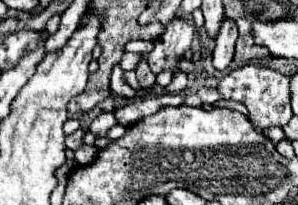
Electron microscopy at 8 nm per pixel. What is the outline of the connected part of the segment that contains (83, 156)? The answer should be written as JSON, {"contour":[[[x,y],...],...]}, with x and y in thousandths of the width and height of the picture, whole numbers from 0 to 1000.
{"contour":[[[275,707],[262,737],[248,737],[248,776],[262,805],[289,805],[289,795],[309,795],[322,746],[329,727],[315,707]]]}

